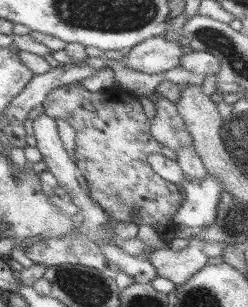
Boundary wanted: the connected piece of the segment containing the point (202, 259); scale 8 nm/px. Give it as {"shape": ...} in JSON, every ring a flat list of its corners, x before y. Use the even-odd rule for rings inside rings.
{"shape":[[191,238,184,249,176,251,165,243,160,249,148,249,147,259,154,265,158,277,182,285,208,265,209,257,202,251,203,244]]}

